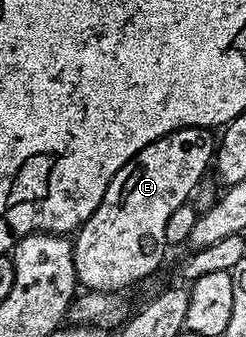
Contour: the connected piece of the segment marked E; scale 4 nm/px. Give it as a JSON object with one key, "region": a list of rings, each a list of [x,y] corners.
{"region":[[[183,128],[150,142],[150,146],[138,150],[138,154],[134,154],[134,158],[130,158],[130,162],[126,162],[126,166],[122,166],[118,174],[114,174],[110,186],[106,186],[102,202],[98,202],[98,210],[90,214],[88,221],[74,236],[72,253],[76,278],[85,289],[117,294],[116,292],[154,275],[159,270],[166,252],[166,224],[174,210],[189,203],[188,195],[199,186],[204,171],[207,168],[209,171],[217,147],[217,137],[209,129]]]}

